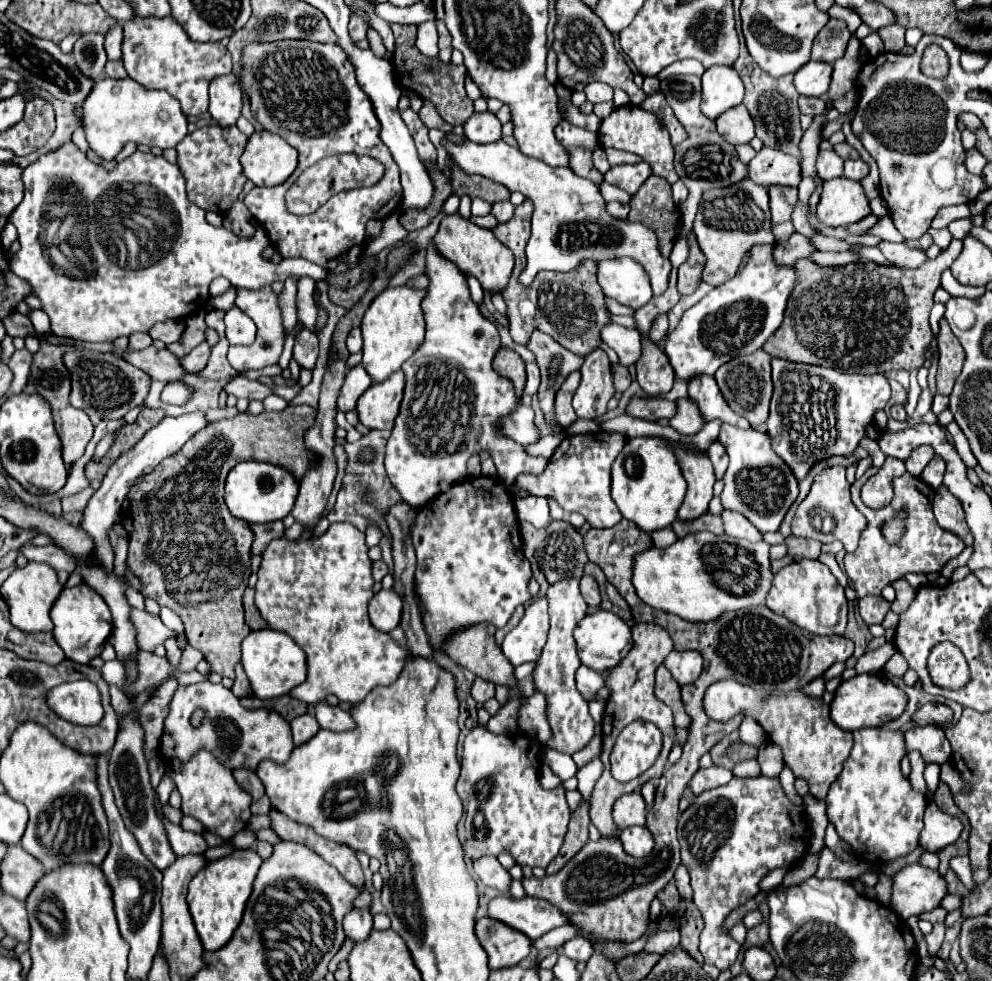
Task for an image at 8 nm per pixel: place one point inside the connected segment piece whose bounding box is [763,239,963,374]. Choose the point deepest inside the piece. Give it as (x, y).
(861, 318)

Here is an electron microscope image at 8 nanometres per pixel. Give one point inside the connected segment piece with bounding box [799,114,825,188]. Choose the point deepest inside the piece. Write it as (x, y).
(809, 146)

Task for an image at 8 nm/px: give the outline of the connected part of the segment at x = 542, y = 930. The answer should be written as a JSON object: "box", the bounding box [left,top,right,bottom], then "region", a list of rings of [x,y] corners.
{"box":[487,896,569,940],"region":[[[497,896],[489,902],[487,914],[499,922],[509,924],[515,930],[521,930],[531,940],[541,938],[553,928],[569,924],[569,916],[565,912],[561,912],[559,908],[545,900],[529,896],[525,896],[523,900]]]}

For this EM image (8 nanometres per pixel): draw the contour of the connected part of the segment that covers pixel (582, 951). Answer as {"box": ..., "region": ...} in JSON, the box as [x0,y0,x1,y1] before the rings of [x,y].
{"box":[561,938,593,962],"region":[[[573,938],[561,946],[561,954],[569,956],[575,962],[587,962],[593,954],[593,948],[587,938]]]}

